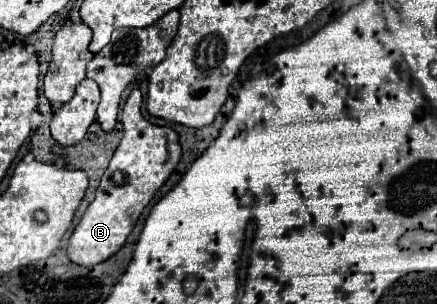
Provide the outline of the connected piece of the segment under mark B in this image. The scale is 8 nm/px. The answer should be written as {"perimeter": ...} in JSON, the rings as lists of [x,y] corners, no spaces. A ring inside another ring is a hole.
{"perimeter":[[[133,89],[123,107],[123,139],[107,171],[101,177],[93,203],[87,207],[85,215],[81,217],[69,239],[67,255],[77,265],[91,267],[103,263],[125,245],[127,235],[135,227],[139,215],[149,205],[159,187],[169,179],[181,159],[177,133],[169,127],[157,127],[149,123],[141,115],[141,101],[141,91]]]}

